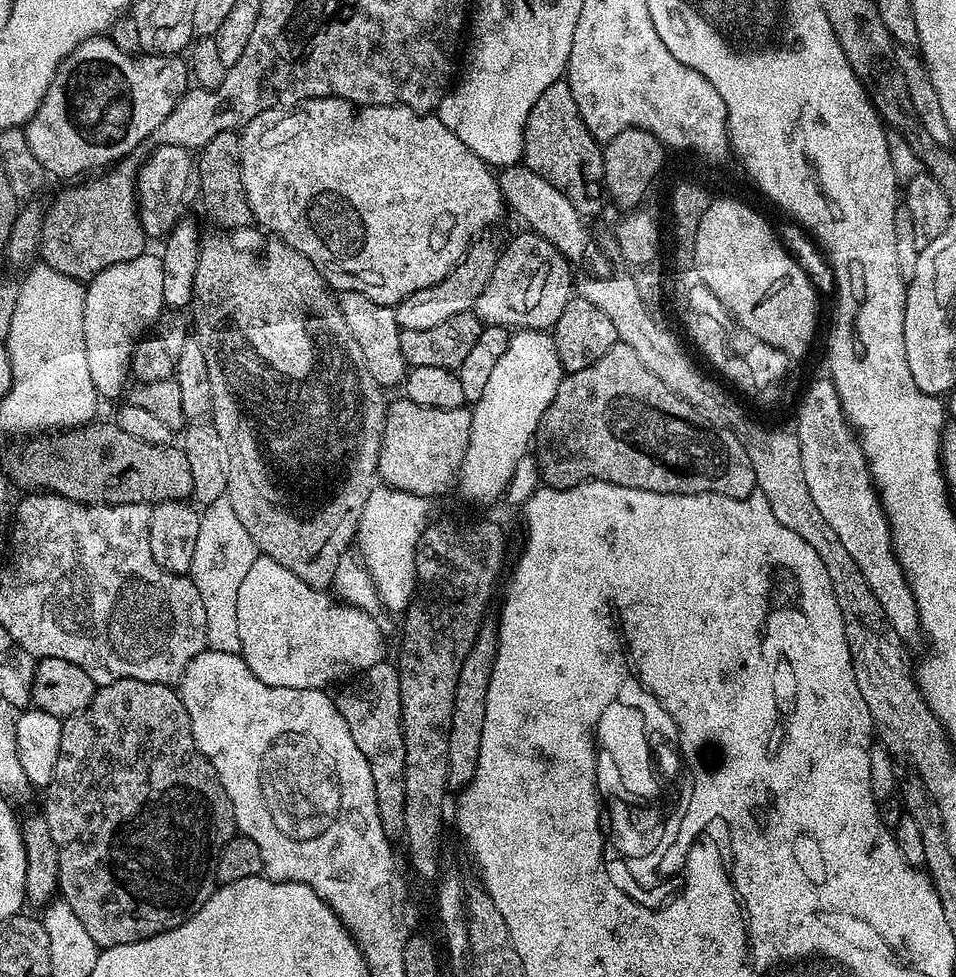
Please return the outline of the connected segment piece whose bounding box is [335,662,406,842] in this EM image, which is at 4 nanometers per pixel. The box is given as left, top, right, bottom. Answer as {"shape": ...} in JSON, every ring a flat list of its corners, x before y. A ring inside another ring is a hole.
{"shape":[[392,662,375,664,344,686,340,696,335,697,336,708,342,718,346,718,346,726,350,726,350,734,354,734,358,750,362,750,362,754,366,754,366,762,370,762,370,774,374,774,374,794,378,794,378,814,382,818,382,826,389,840,399,841,404,835,406,742,397,665]]}

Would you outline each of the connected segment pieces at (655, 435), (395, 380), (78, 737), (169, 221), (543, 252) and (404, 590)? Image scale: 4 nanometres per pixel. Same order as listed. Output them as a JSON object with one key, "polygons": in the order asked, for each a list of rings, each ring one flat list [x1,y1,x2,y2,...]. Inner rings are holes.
{"polygons":[[[619,342,610,346,610,350,606,350,606,354,602,354,602,358,598,358,598,362,594,362,594,366,586,366,586,370,567,373,560,381,558,394,554,394,554,402,550,402,550,406,546,406,546,414,542,414,542,422,536,431,534,455,536,464,540,468,541,481,550,488,573,488,579,484,585,484,588,480,601,480,618,486,630,486,634,490,673,492,687,496,699,492,713,492,719,496,738,498,739,500,744,500,757,491,754,466,750,466,750,458,746,458,746,450,742,446,742,442,738,442,736,435,730,430,716,427,702,414,698,414,698,410,694,410,694,406,690,406,690,402,678,398,666,385,658,382,658,378,654,378,654,374,650,374,650,370,646,370,642,358,638,358,638,354,634,354,634,350,630,350,630,346]],[[342,292,338,296,339,312,339,323,350,329,350,335,362,350,362,358,366,358,366,370,370,370,370,378,374,378,374,382,384,390,389,390,395,384,396,387,403,385,409,367,406,358,402,358,402,338,395,307,374,302,366,298,366,294]],[[119,680,99,685,90,706,63,721,62,746,58,750,54,778,50,778,43,796,42,814,46,818,46,826,50,826,50,838,54,838,54,846,58,850,59,895,68,903,70,910,74,910,74,915,81,920,82,926,86,926,90,938,94,938,97,948,101,950,154,938,166,930,182,926,182,922,198,914,198,910,206,906,206,902,218,887,218,854,222,854,222,846,226,846,226,842,230,842,232,837,237,835,230,798,226,798,226,790,222,790,222,782,214,766,210,766,202,750,198,750,190,726,190,714,186,714,186,706,180,701,179,691,170,684]],[[156,144,153,152,145,158,144,164,139,165,136,177,136,207,140,209,140,225,145,237,149,241,159,241,168,236,178,219,181,217,180,207,184,204,184,195,188,192,188,183,194,180,194,156,187,147,182,144]],[[523,230,508,245,503,245,497,255,494,274,490,274,490,282,486,282,486,290,478,294,477,316,485,325,509,330,550,330,562,318,562,310,566,310,566,302,574,299,574,280,572,284,573,265,546,238,531,230]],[[385,484,375,485,363,507,356,528,355,545,360,559,379,592,381,605,398,615,415,599,418,578,415,572,416,544,430,522,429,499,398,491],[359,550,359,551,358,551]]]}

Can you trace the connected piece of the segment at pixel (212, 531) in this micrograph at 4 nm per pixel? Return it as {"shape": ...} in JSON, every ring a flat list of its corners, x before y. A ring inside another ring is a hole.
{"shape":[[226,494,214,502,206,505,200,512,200,525,198,526,198,543,194,546,194,562,190,573,194,586,198,586,198,594,202,598,202,606,206,610,206,638,208,648,213,652,240,651,238,638,238,589,242,586,250,566,254,566,258,549,254,538,246,534,246,526,238,522,238,514,234,514,234,506,230,506,230,498]]}

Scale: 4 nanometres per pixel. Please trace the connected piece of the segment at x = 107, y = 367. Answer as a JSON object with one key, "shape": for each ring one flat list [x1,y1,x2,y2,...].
{"shape":[[145,254,130,258,130,262,118,262,87,281,84,289,84,309,82,310,82,334,86,338,86,366,90,370,90,382,94,382,97,397,112,400,130,380,132,352,145,339,148,327,155,325,166,305,162,294,163,262,159,255]]}

